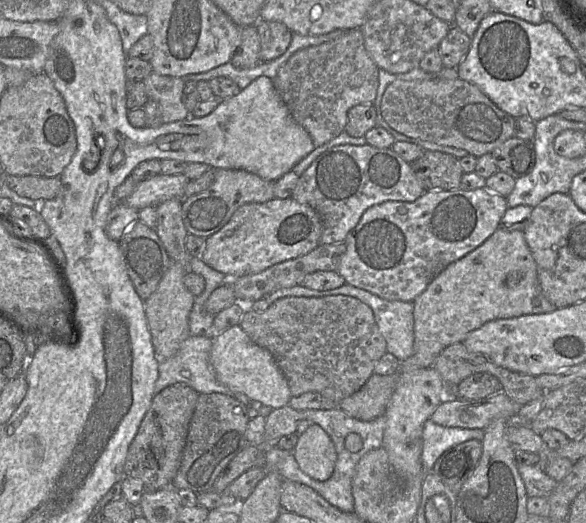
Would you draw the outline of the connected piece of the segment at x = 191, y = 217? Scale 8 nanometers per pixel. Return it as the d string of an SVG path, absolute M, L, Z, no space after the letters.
M214 169L210 187L196 195L181 199L182 221L188 234L207 239L218 232L242 205L265 203L274 199L274 182L243 170Z

